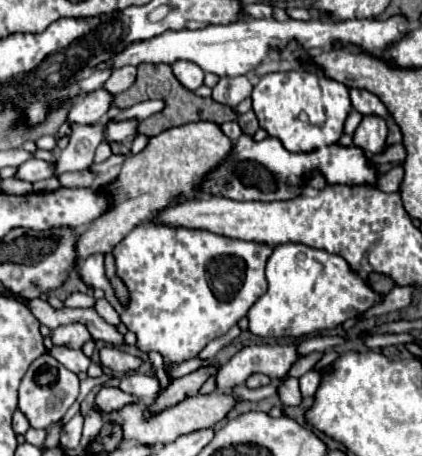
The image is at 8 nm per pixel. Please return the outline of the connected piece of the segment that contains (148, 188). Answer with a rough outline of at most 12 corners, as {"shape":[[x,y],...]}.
{"shape":[[214,121],[148,137],[110,185],[114,207],[78,237],[78,257],[105,255],[136,225],[226,159],[232,141]]}

